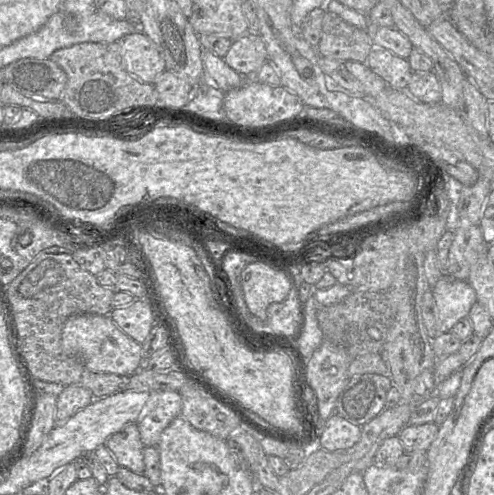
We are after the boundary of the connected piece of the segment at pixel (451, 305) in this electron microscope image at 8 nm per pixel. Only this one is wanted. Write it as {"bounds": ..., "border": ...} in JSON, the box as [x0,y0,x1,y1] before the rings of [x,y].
{"bounds":[431,276,477,335],"border":[[[442,276],[431,288],[436,335],[449,332],[477,302],[475,290],[467,281]]]}

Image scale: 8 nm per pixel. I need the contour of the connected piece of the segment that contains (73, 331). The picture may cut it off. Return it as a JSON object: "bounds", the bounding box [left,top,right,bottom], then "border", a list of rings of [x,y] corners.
{"bounds":[61,314,142,377],"border":[[[75,314],[68,317],[61,344],[67,353],[78,357],[90,370],[128,377],[140,369],[142,345],[123,332],[109,315]]]}

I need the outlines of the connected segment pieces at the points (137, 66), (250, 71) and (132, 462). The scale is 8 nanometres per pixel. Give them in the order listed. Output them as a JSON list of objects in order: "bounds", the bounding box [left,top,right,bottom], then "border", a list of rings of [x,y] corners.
[{"bounds":[119,31,166,84],"border":[[[141,31],[119,40],[126,71],[141,82],[154,84],[166,64],[153,42]]]},{"bounds":[223,33,268,77],"border":[[[247,33],[233,40],[223,59],[230,68],[243,77],[253,77],[268,61],[268,56],[260,35]]]},{"bounds":[105,423,145,474],"border":[[[131,423],[113,434],[108,438],[105,445],[120,466],[137,474],[144,473],[143,450],[145,446],[141,441],[137,423]]]}]

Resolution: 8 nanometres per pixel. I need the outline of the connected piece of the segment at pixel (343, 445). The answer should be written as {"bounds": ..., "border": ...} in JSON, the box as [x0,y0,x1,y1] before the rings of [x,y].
{"bounds":[318,414,361,451],"border":[[[333,414],[324,423],[318,446],[327,451],[339,451],[352,447],[361,437],[361,426]]]}

